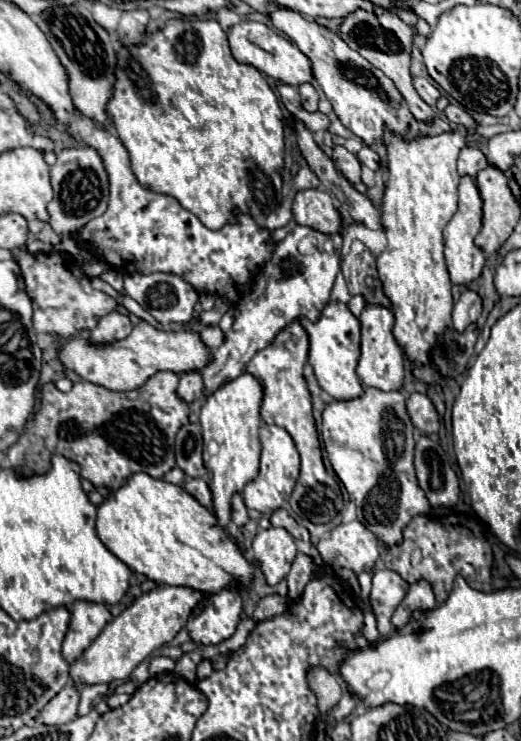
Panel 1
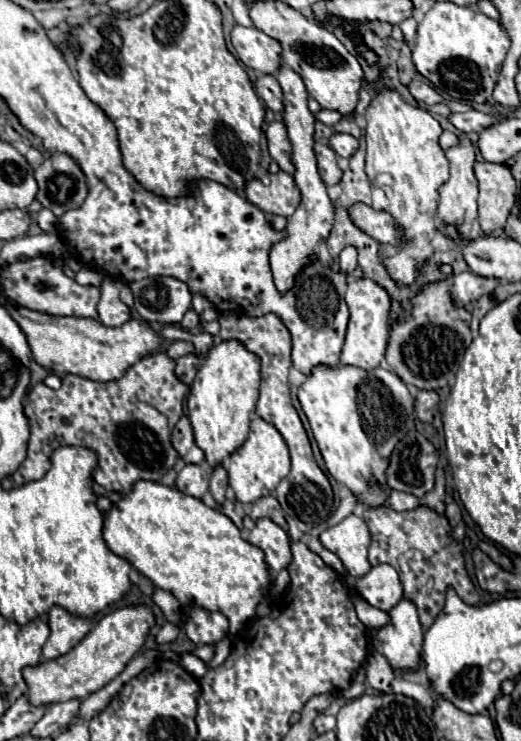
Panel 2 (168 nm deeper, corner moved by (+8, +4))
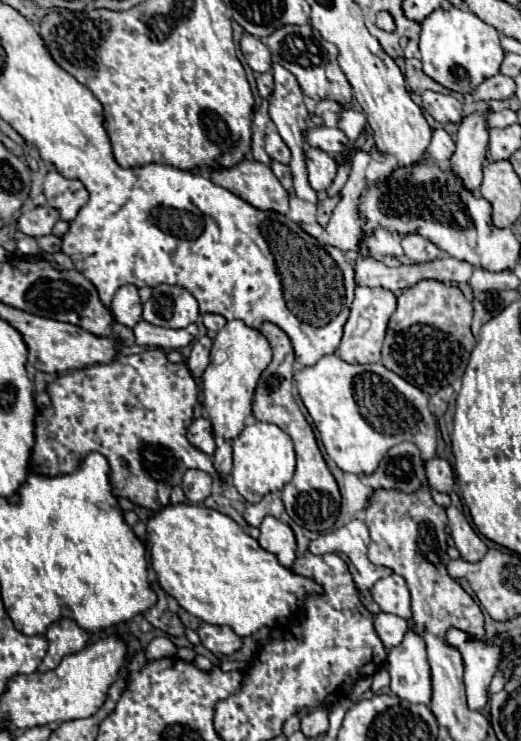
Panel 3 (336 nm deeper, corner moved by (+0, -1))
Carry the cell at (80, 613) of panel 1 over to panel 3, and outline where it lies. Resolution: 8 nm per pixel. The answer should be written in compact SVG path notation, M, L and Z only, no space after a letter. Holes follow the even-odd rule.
M63 618L47 628L45 638L49 642L49 650L47 650L41 666L37 668L37 672L53 670L61 662L63 656L83 650L89 640L89 634L83 628L79 628L73 620Z

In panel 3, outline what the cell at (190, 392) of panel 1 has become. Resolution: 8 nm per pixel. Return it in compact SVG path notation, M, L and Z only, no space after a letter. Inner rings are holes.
M201 336L193 342L191 354L189 354L189 370L195 376L201 376L203 370L207 368L209 362L209 350L211 350L211 338L209 336Z

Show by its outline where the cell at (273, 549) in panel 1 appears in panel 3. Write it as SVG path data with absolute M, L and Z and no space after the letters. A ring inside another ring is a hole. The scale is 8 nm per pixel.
M265 516L261 526L261 536L259 536L259 546L271 554L277 556L277 560L285 566L291 568L295 560L295 534L293 530L277 520L275 516Z

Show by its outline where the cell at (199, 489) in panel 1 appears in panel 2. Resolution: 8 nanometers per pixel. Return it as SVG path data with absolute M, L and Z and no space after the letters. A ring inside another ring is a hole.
M185 465L177 475L175 487L191 497L203 497L209 489L209 475L201 469L201 465Z

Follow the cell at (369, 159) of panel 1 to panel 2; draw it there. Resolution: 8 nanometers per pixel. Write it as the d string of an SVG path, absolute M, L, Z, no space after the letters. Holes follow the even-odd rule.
M333 133L329 145L335 149L339 157L347 157L347 159L353 157L353 153L359 149L359 141L353 135L345 135L345 133Z

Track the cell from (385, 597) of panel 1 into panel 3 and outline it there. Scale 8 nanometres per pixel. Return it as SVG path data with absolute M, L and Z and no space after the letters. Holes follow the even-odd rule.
M391 574L391 576L375 582L375 586L371 588L371 596L379 604L381 612L395 614L405 620L411 618L409 588L399 574Z

